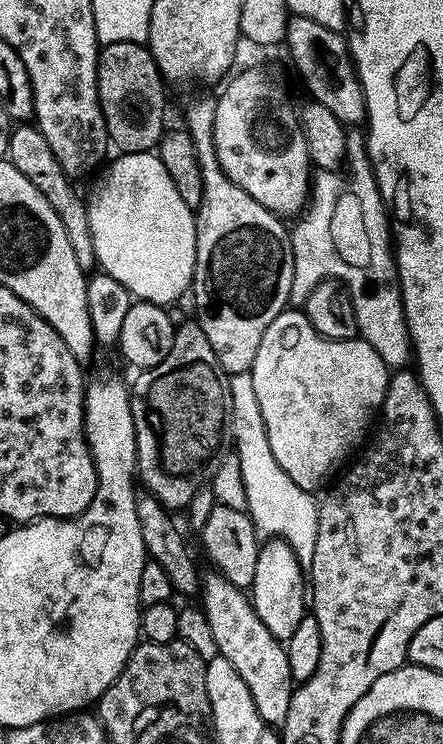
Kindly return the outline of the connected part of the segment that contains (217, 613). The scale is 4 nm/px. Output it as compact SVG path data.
M212 570L209 573L209 576L207 573L202 580L202 597L204 596L202 611L210 626L214 642L217 644L219 655L224 656L226 662L230 662L230 666L234 666L234 670L242 674L242 682L250 686L250 698L254 698L254 706L265 725L283 726L286 722L286 714L290 714L290 698L294 691L294 681L290 674L290 662L285 645L276 640L274 634L270 634L270 630L266 630L262 618L258 618L258 614L252 609L251 599L241 589L232 585L219 572Z

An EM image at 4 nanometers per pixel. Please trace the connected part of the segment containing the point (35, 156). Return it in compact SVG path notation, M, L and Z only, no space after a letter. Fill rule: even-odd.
M20 122L8 133L8 151L6 153L8 163L14 165L30 182L34 182L38 194L50 202L54 214L58 214L62 227L66 229L66 238L70 238L70 246L74 249L74 258L78 258L78 266L85 270L97 267L94 254L94 242L88 225L88 206L83 195L76 193L73 181L58 166L58 160L54 158L54 152L50 146L46 146L46 138L42 138L40 129L28 122Z

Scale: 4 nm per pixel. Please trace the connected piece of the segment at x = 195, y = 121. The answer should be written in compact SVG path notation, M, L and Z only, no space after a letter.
M204 96L190 101L184 112L184 120L188 123L186 131L192 139L200 171L200 203L194 212L196 261L192 267L190 296L196 299L195 323L199 324L202 334L206 334L206 342L210 342L221 369L225 373L235 374L251 369L254 354L258 354L258 346L262 343L262 334L266 334L266 326L270 326L270 322L274 322L274 318L278 318L278 314L289 307L294 278L294 254L292 238L285 221L266 210L266 206L254 202L254 198L250 198L242 186L234 183L220 169L218 154L214 150L215 113L215 99L207 100Z

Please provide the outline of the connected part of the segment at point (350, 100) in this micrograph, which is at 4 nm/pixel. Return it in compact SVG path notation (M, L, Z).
M293 15L285 30L284 44L292 55L292 64L296 67L297 74L304 79L304 84L312 95L309 97L315 103L326 106L326 110L330 110L330 114L334 114L334 118L338 118L341 124L363 125L368 115L366 98L356 73L356 65L352 62L352 51L348 48L347 39L341 33L310 18Z

